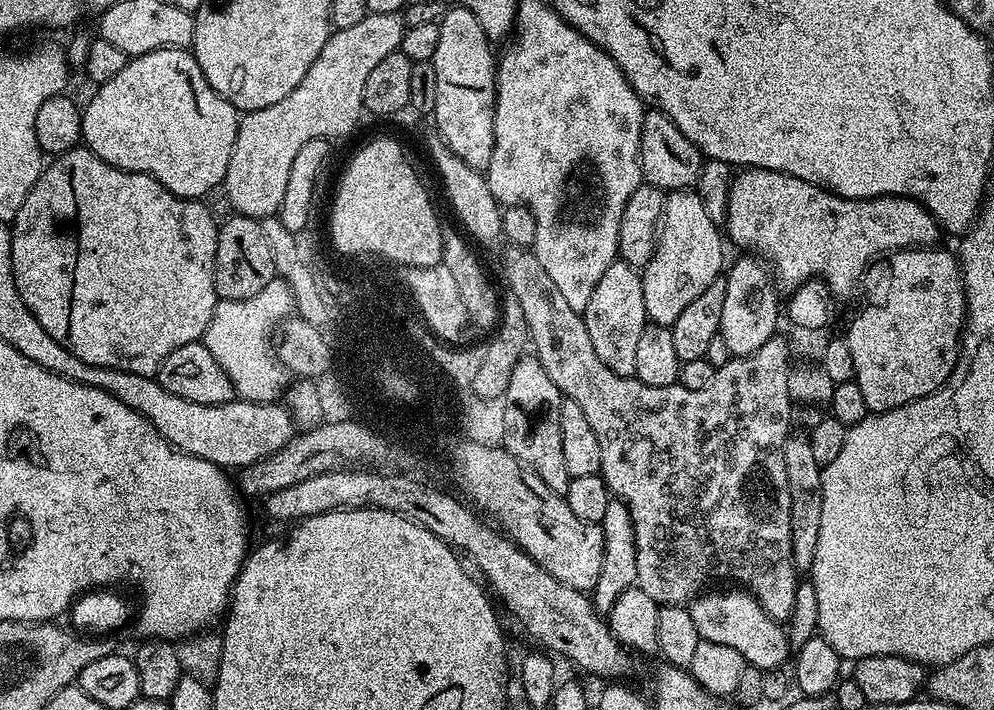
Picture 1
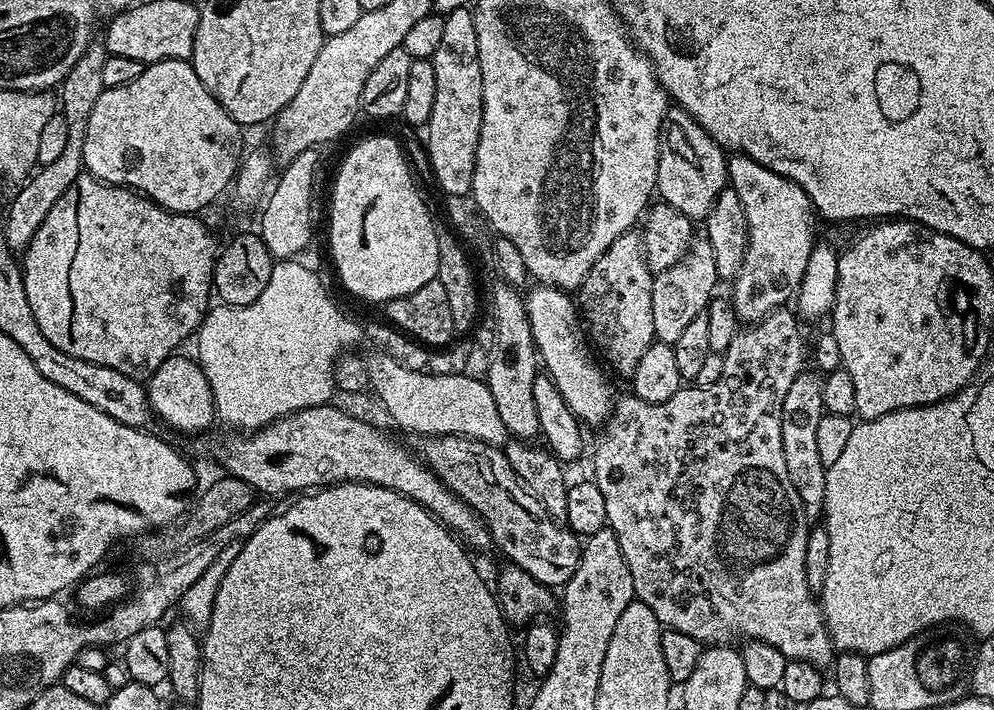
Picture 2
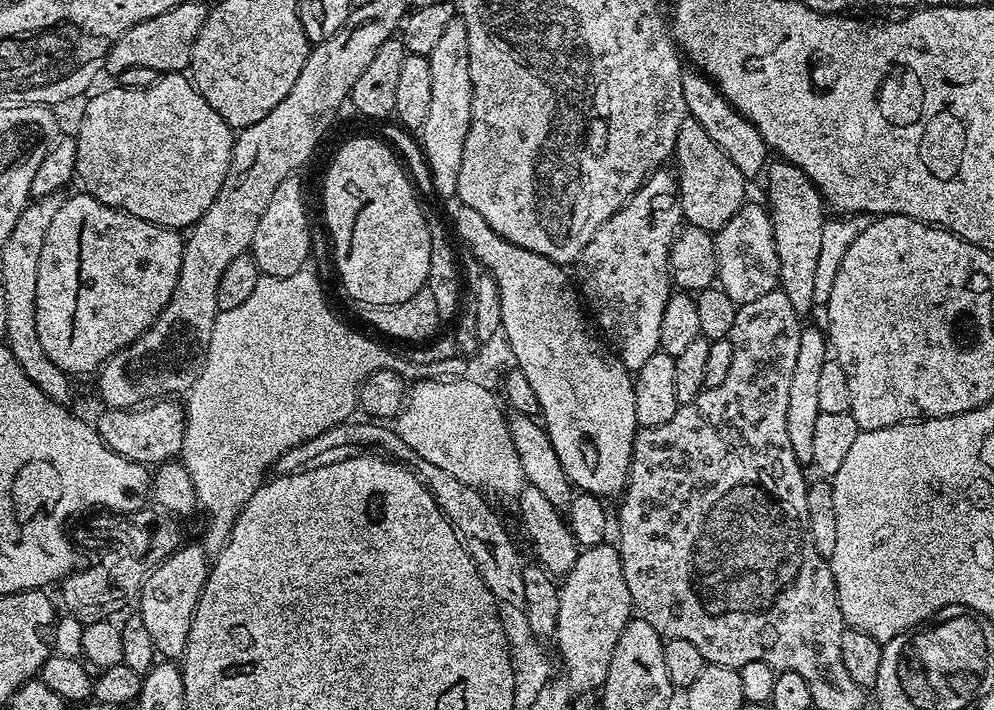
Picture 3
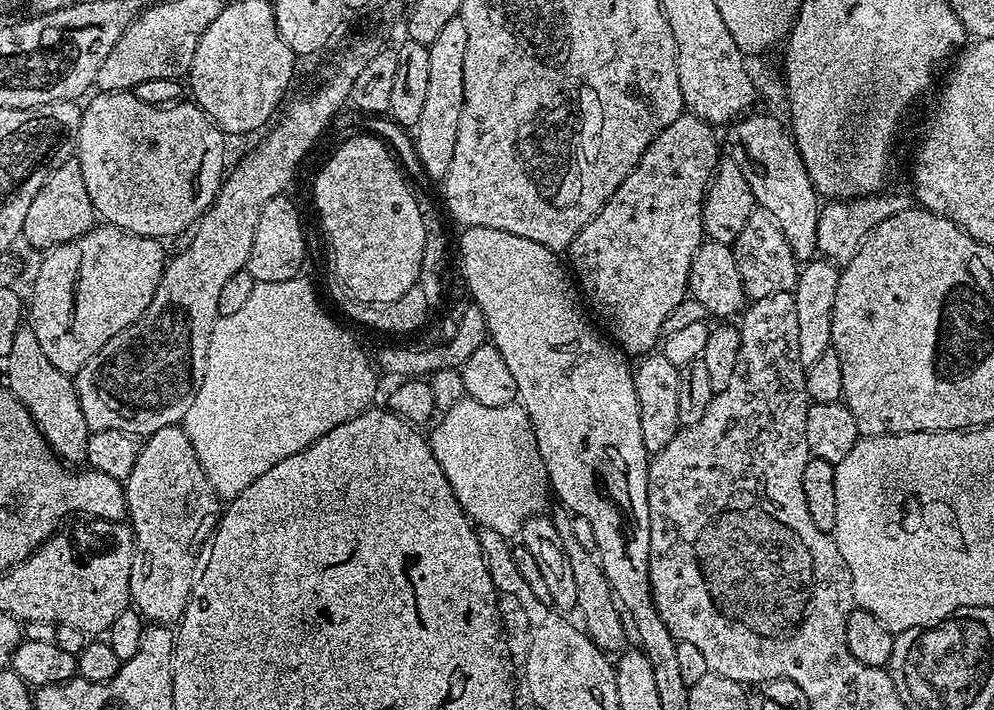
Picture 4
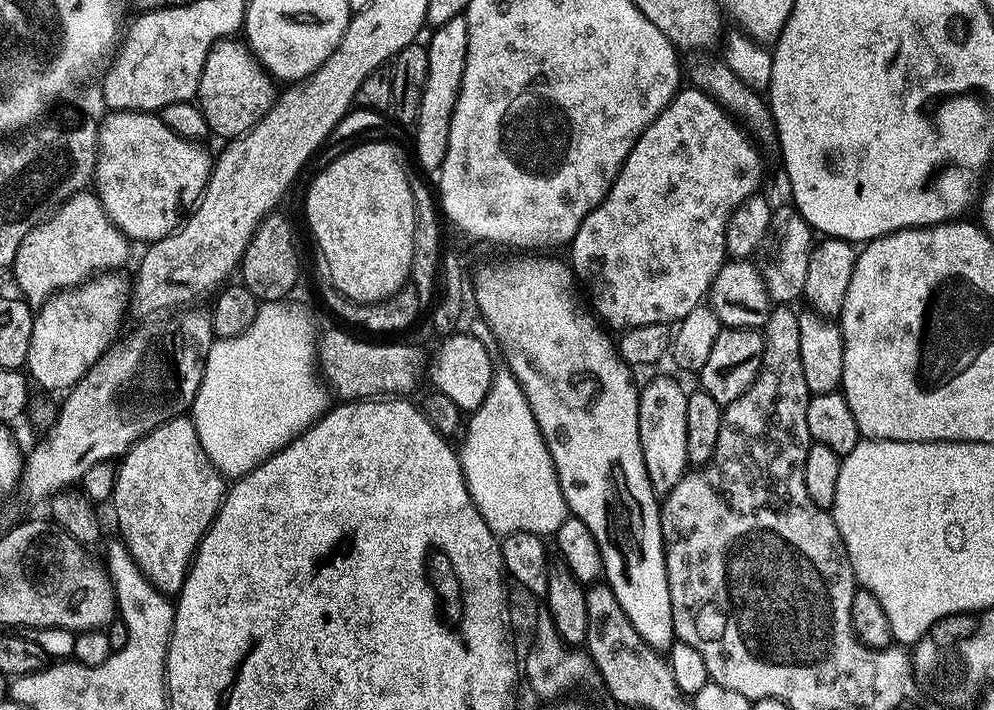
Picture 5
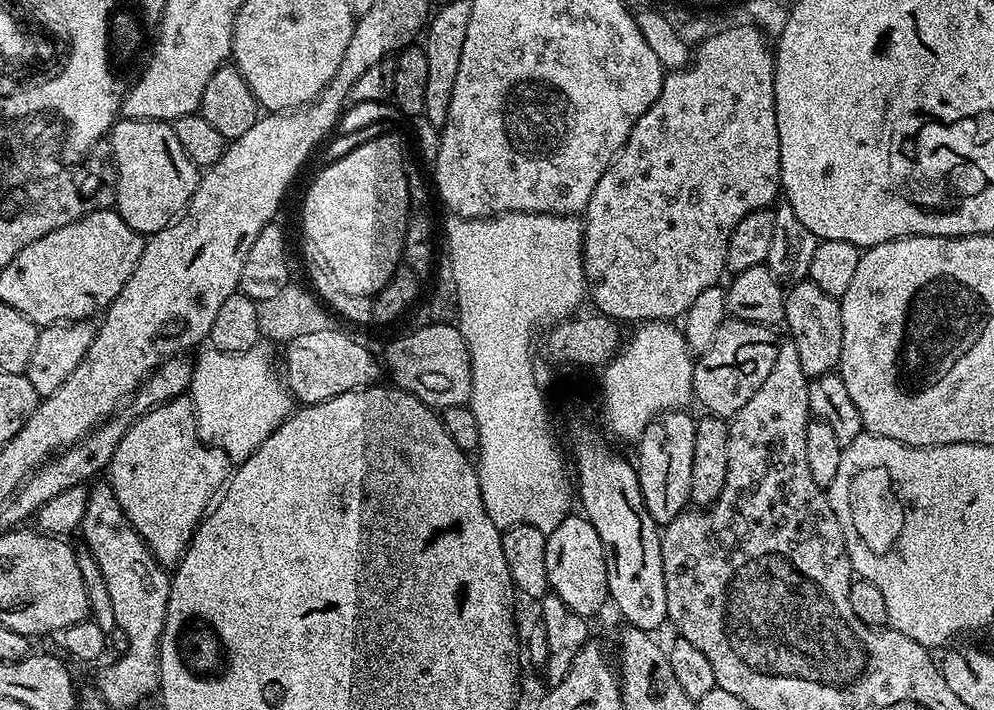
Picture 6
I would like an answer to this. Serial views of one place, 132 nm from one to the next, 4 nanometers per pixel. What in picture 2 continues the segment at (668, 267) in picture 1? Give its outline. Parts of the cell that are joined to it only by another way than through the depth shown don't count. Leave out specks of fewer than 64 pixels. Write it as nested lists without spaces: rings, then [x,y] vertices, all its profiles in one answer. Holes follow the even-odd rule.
[[[696,238],[685,256],[670,270],[655,273],[652,281],[652,305],[654,306],[654,334],[661,344],[675,345],[678,338],[686,331],[686,326],[694,322],[694,318],[705,315],[718,285],[716,267],[714,266],[714,250],[710,250],[710,242],[706,238]]]

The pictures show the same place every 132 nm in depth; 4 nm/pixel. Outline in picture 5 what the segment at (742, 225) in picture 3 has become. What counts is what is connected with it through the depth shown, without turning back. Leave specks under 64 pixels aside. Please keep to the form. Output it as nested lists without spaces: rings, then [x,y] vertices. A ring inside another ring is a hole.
[[[795,206],[773,207],[770,226],[754,253],[756,269],[768,291],[769,301],[788,306],[804,295],[806,270],[810,266],[810,254],[814,247],[814,230],[802,218]]]

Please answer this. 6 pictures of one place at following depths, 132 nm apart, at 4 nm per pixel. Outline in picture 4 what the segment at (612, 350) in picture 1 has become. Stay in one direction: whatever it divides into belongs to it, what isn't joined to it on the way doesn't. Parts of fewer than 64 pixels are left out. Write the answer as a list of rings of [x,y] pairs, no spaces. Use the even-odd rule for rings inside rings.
[[[682,114],[670,122],[670,126],[654,138],[622,186],[618,186],[618,190],[614,190],[612,197],[604,203],[604,209],[572,239],[566,249],[583,299],[590,308],[592,303],[591,311],[600,315],[599,323],[606,332],[608,327],[607,335],[629,358],[643,358],[655,349],[652,348],[655,344],[657,347],[661,343],[668,316],[689,295],[688,275],[692,259],[706,239],[704,197],[722,159],[716,132],[713,125],[691,114]]]

